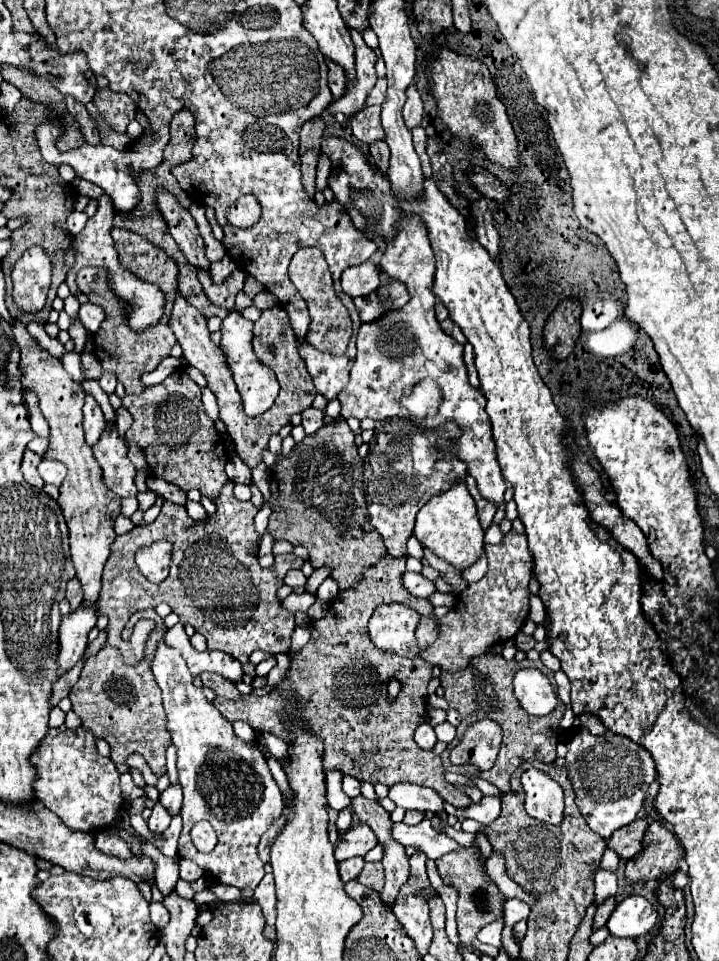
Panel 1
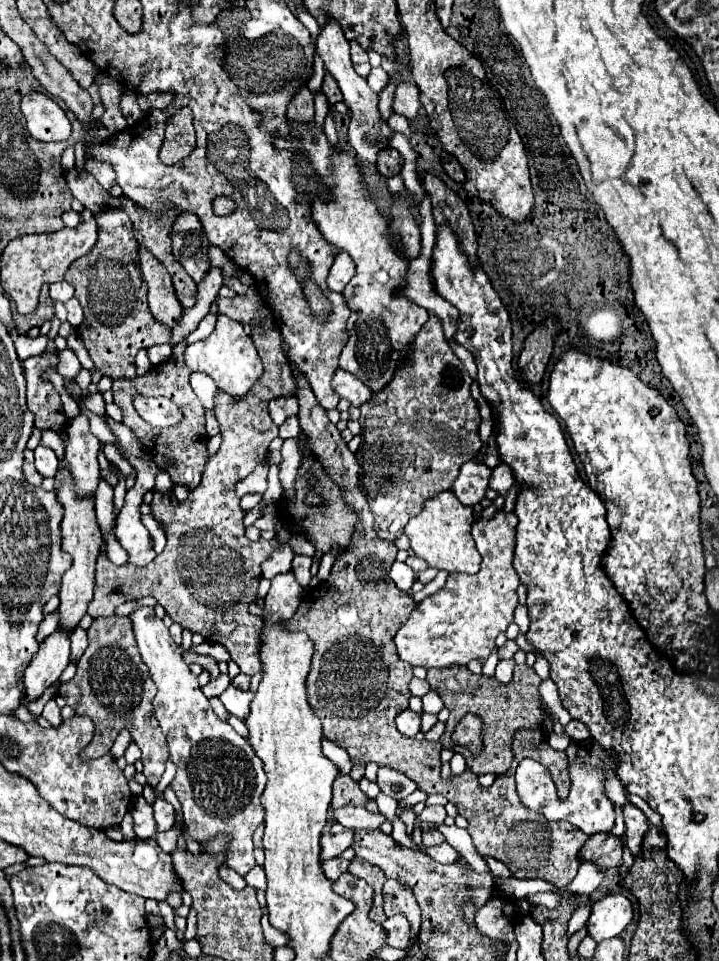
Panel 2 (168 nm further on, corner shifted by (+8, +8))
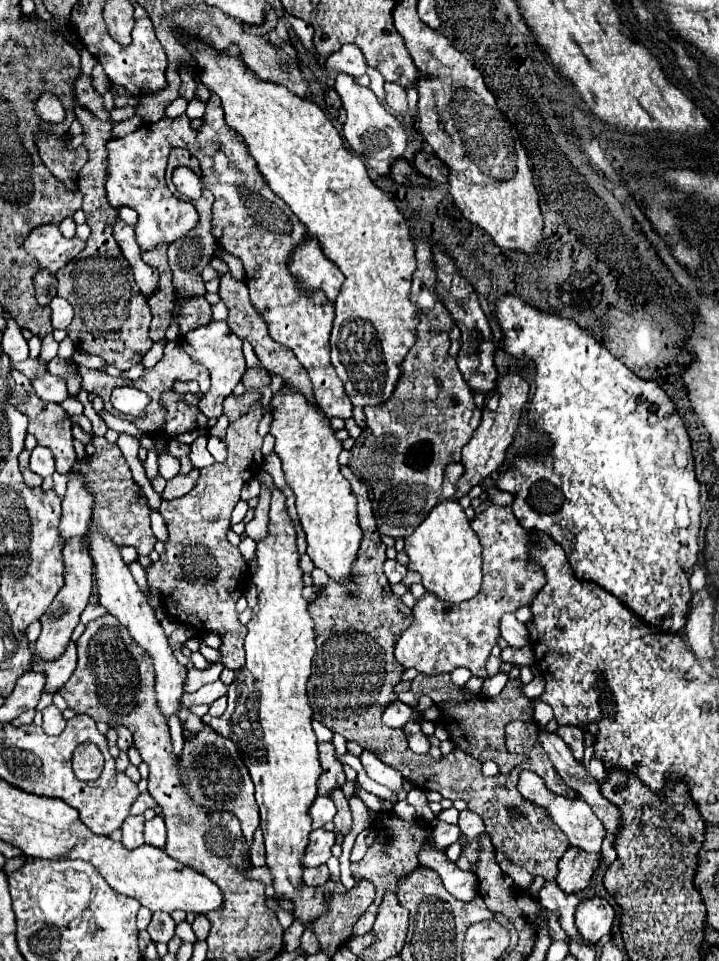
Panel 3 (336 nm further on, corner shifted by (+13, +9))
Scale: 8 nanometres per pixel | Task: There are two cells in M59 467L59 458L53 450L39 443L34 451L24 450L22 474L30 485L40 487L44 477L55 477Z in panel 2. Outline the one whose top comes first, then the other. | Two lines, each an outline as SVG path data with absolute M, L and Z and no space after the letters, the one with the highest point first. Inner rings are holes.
M39 443L34 450L34 465L41 476L54 478L59 467L59 458L50 447Z
M24 450L24 461L22 464L22 474L25 477L27 482L30 482L30 485L40 487L43 476L37 472L34 465L34 451Z

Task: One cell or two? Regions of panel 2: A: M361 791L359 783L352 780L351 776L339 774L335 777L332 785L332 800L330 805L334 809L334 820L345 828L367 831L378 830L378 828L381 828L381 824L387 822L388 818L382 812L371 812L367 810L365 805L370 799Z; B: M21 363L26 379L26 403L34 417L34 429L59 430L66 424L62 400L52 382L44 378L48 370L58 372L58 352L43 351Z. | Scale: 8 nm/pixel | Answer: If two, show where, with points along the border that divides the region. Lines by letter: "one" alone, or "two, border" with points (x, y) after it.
A: two, border (364, 807), (344, 806), (334, 810)
B: one

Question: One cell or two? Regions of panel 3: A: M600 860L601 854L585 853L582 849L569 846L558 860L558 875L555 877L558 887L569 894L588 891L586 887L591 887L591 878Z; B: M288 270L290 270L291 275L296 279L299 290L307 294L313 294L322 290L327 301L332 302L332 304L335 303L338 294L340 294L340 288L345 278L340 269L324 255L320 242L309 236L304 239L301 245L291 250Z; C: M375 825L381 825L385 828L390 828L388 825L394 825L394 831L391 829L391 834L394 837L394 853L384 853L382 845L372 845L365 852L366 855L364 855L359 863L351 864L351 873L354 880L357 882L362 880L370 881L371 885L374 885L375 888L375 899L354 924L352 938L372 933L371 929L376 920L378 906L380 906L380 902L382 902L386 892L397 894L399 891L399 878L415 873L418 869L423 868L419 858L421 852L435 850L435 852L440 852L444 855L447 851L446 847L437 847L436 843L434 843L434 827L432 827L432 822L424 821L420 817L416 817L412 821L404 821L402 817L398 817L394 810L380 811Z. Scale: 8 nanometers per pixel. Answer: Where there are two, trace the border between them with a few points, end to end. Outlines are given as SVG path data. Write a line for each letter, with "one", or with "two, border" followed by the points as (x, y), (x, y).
A: one
B: one
C: one

